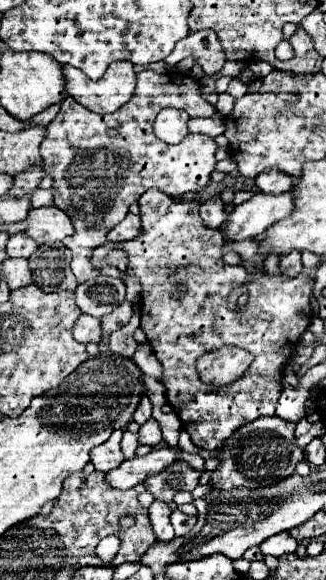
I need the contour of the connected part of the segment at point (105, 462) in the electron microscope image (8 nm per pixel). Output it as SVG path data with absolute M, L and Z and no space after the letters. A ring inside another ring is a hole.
M113 430L111 438L99 446L95 446L91 450L91 462L95 464L97 470L103 470L103 472L109 472L113 468L117 468L125 458L123 458L123 452L121 452L121 430Z

